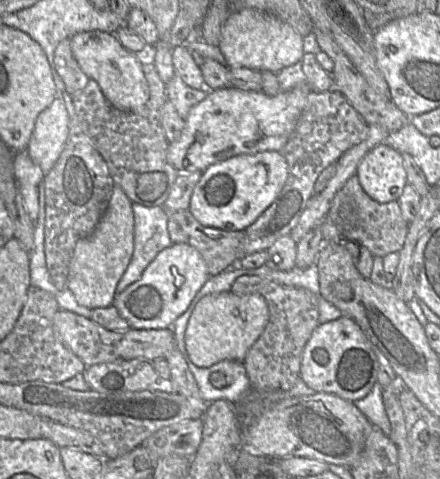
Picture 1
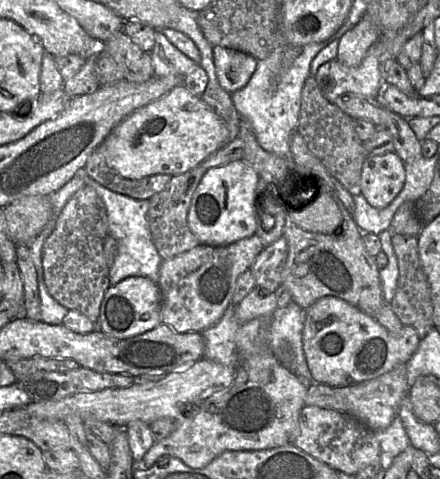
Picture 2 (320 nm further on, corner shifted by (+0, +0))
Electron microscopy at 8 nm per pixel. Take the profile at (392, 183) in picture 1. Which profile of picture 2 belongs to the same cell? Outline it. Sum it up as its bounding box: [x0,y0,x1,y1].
[361,152,405,208]

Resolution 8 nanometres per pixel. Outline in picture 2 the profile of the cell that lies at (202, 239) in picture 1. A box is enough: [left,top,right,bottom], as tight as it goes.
[147,164,207,260]

